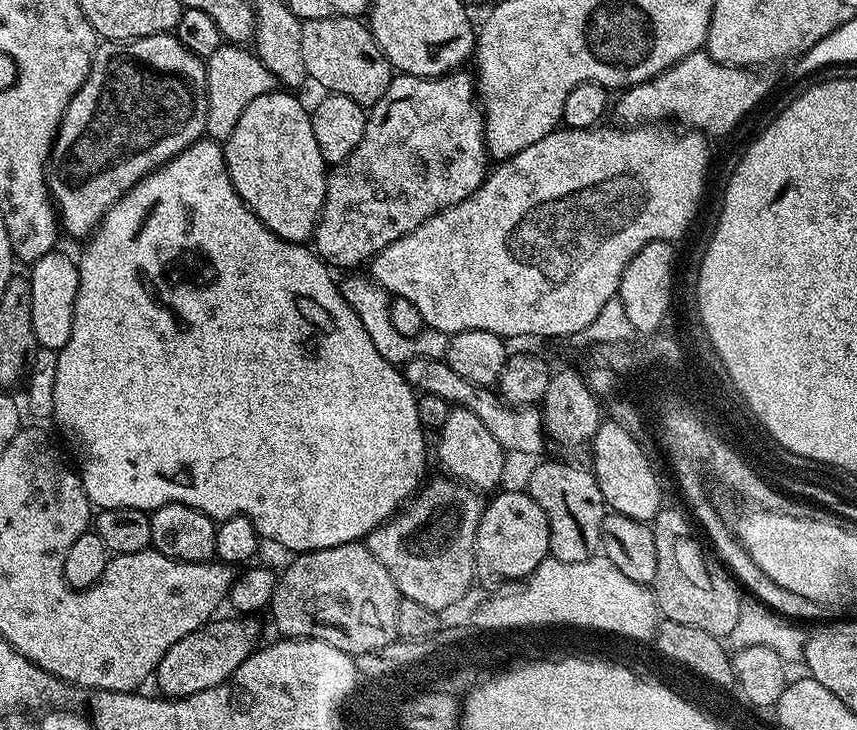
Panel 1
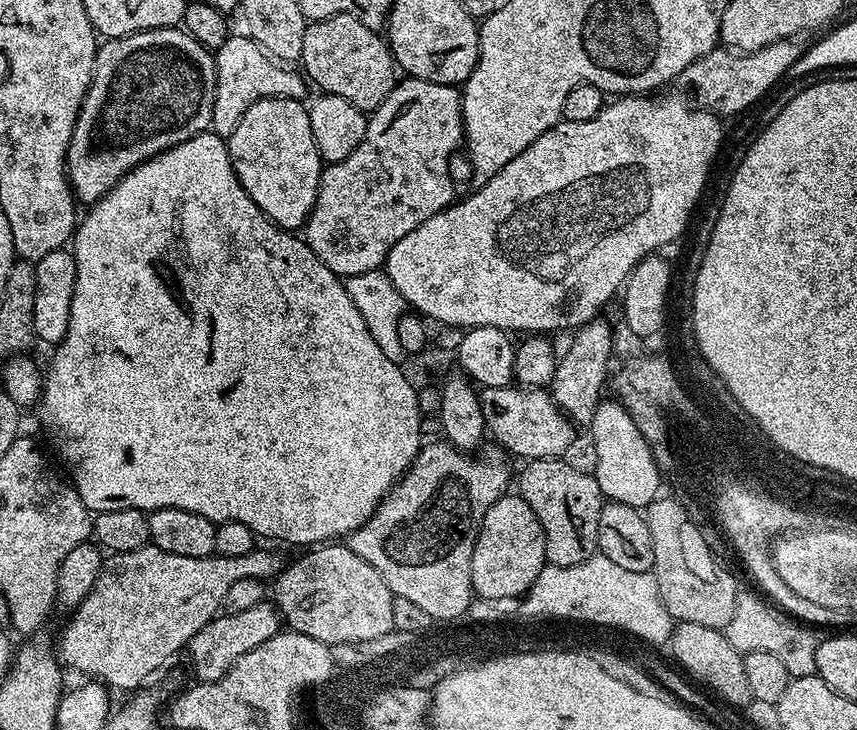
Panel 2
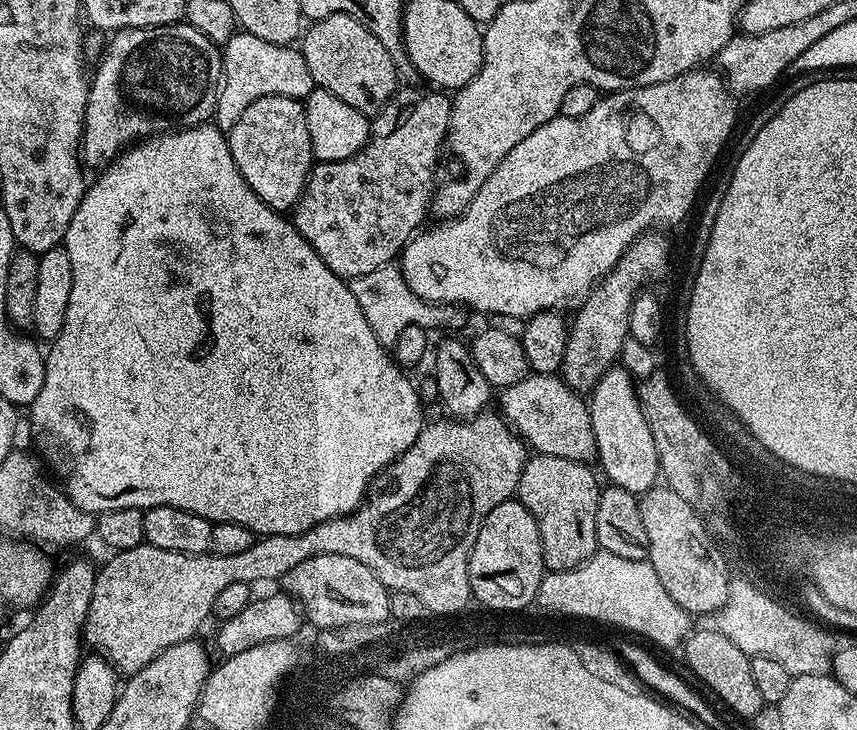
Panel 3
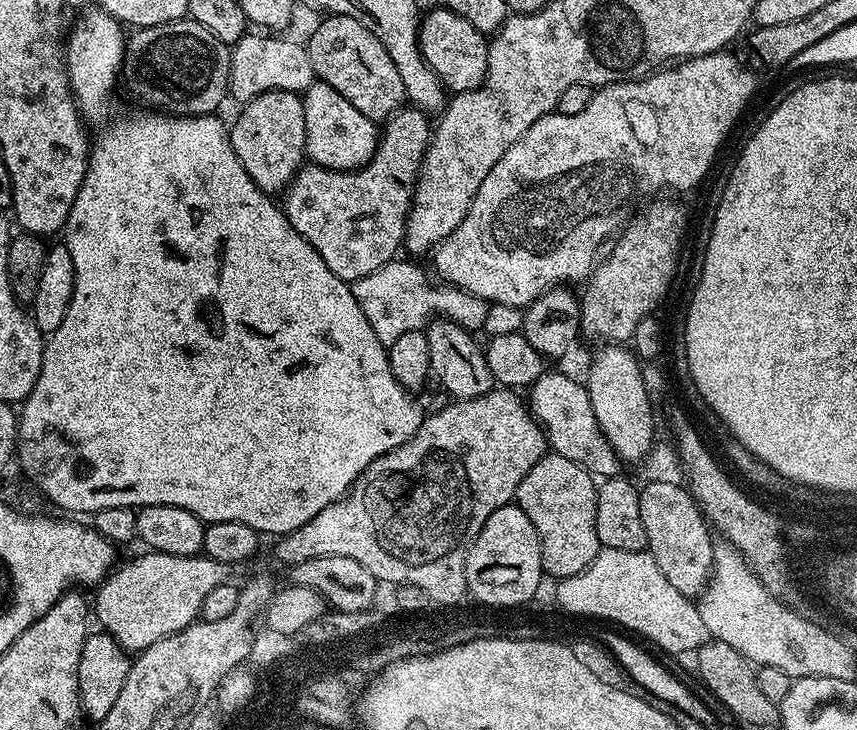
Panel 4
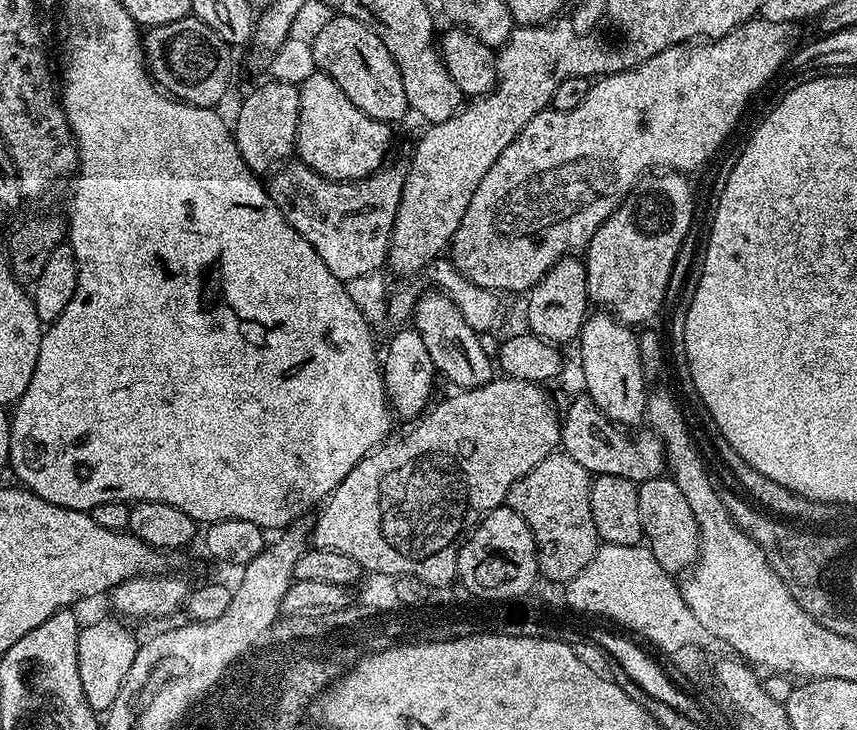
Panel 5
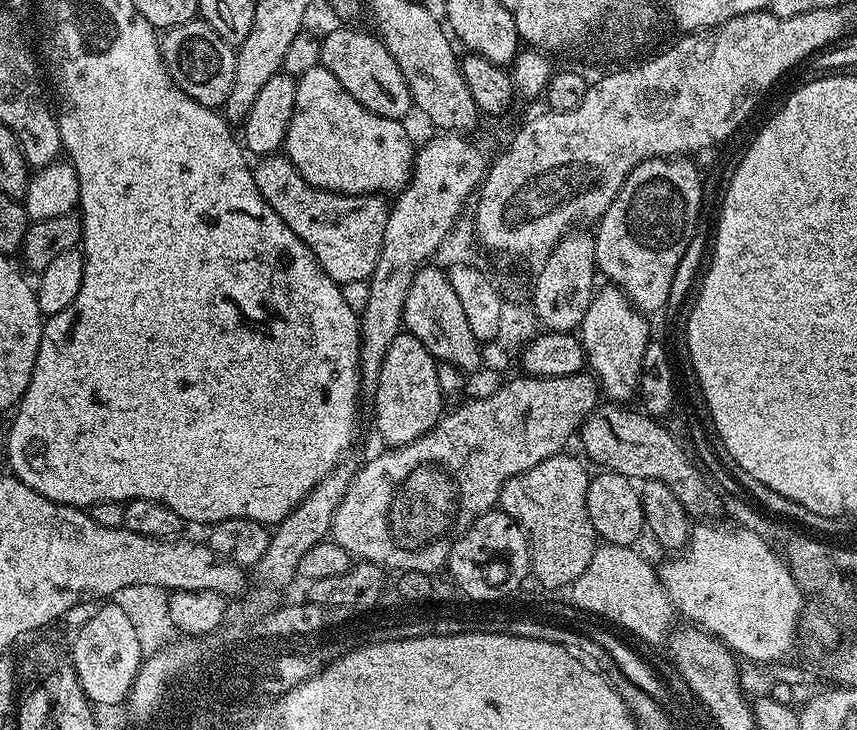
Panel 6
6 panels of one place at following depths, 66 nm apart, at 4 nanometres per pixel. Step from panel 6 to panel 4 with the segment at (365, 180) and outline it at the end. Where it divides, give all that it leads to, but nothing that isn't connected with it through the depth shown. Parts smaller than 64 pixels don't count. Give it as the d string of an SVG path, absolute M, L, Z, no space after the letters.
M313 82L302 94L302 99L306 114L304 150L311 163L339 172L350 172L368 163L376 149L377 121L366 118L362 110L354 110L354 106L350 106L350 102L346 102L346 98L334 90L334 86Z

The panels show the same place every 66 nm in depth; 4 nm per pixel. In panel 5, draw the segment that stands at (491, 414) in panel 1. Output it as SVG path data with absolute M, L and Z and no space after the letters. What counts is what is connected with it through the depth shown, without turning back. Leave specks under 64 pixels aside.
M579 394L572 400L568 409L563 409L560 425L560 442L578 466L582 466L593 477L617 475L639 482L663 476L666 472L664 443L659 437L648 431L637 431L637 436L627 436L625 429L606 418L598 406L586 394Z

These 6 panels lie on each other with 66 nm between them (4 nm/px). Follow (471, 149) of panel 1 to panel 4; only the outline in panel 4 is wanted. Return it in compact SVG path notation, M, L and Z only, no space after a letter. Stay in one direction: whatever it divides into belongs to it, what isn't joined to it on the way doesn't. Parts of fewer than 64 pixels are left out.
M401 106L383 121L374 154L367 164L353 168L350 172L339 172L323 168L311 162L305 163L296 171L293 180L282 193L282 207L290 226L322 254L322 262L334 270L338 278L346 281L357 280L366 274L374 274L378 266L397 259L404 242L404 230L408 221L408 211L412 208L412 189L416 177L420 175L420 164L432 138L429 117L415 106Z

